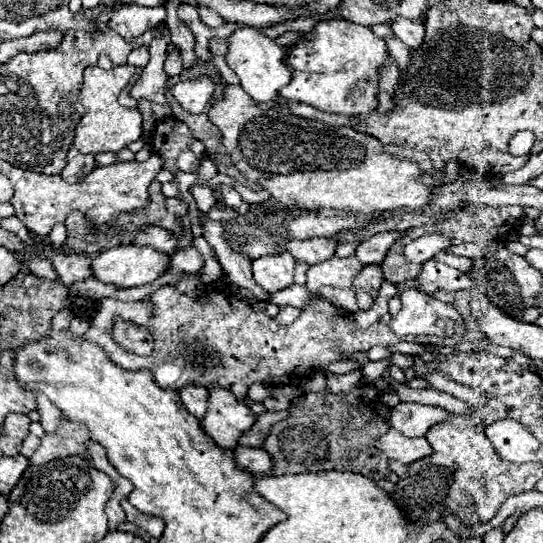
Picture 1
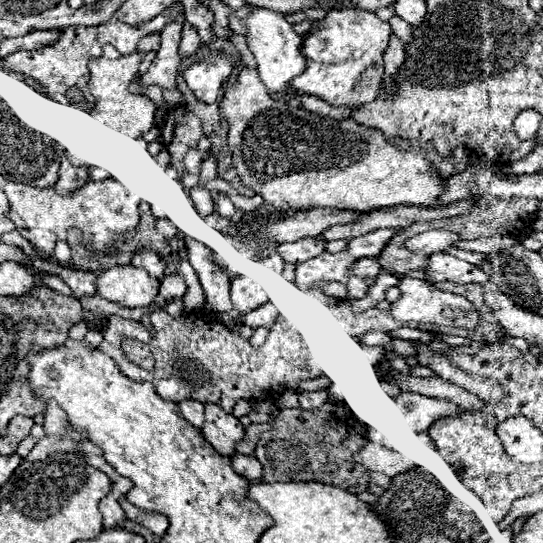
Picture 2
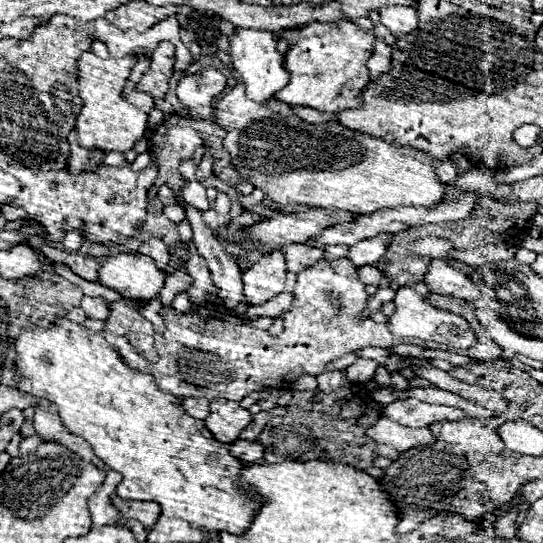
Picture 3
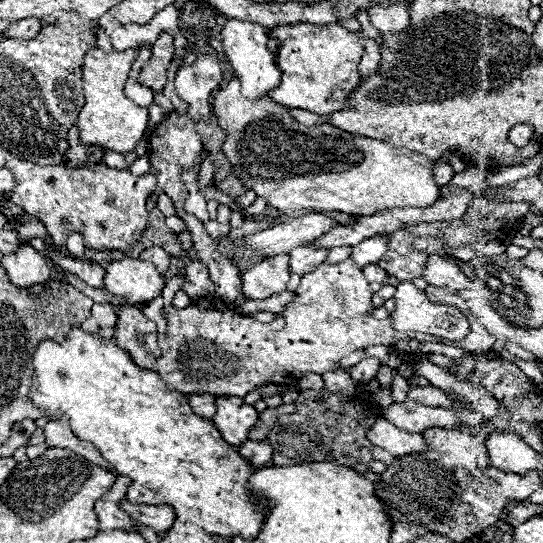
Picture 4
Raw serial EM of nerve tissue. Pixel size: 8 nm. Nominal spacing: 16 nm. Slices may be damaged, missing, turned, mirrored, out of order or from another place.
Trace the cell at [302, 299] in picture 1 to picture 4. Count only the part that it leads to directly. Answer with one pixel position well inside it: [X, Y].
[276, 304]

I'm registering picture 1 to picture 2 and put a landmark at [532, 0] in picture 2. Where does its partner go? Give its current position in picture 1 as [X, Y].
[533, 32]

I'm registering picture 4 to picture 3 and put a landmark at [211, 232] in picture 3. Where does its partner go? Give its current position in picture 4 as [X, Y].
[211, 241]

